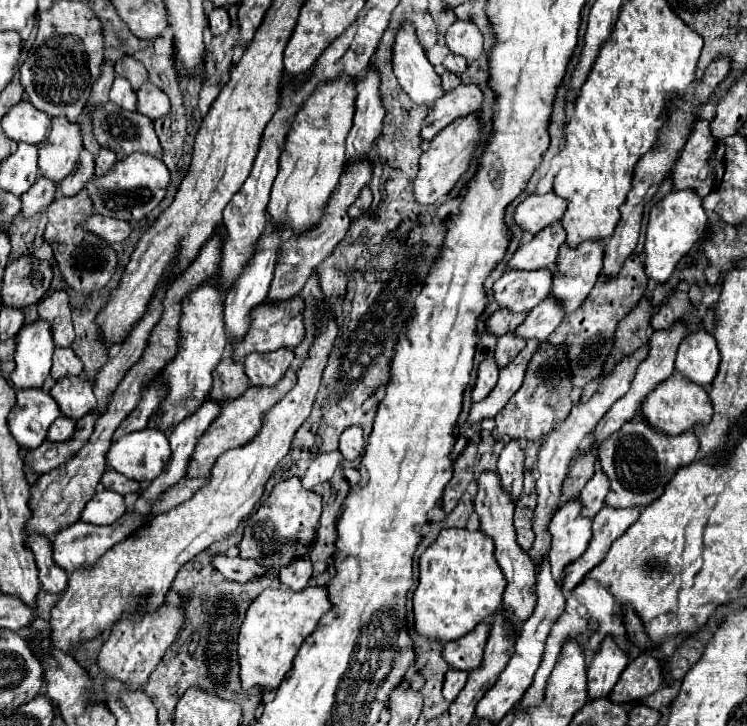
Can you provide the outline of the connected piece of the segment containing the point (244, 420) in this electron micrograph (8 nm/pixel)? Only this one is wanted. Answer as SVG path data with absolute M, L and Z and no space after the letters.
M289 369L277 385L273 385L273 387L255 387L253 385L241 397L231 399L227 405L223 405L217 419L209 425L207 433L203 433L203 437L199 439L199 445L195 447L195 453L191 455L191 469L187 469L187 477L183 477L183 481L179 481L179 485L175 485L175 489L167 489L167 497L163 497L163 501L159 501L159 505L155 505L155 513L165 513L165 511L177 507L179 503L191 499L193 493L201 485L205 485L205 481L209 479L209 471L221 453L249 443L259 433L263 413L269 411L275 405L275 401L283 399L283 395L295 385L295 377L297 377L295 369Z

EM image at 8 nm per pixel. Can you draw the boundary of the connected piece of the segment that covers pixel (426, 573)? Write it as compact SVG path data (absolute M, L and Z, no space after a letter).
M443 529L439 537L423 551L419 559L419 587L413 593L413 613L415 613L415 629L423 637L429 639L445 639L453 641L461 635L469 633L477 623L495 613L501 607L501 595L507 585L503 581L503 571L499 569L493 557L493 541L481 531L467 529Z

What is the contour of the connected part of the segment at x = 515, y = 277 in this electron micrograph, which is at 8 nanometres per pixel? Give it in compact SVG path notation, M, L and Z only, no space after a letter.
M535 269L535 271L507 271L493 287L495 301L501 307L509 307L511 311L531 311L537 307L551 291L551 271Z

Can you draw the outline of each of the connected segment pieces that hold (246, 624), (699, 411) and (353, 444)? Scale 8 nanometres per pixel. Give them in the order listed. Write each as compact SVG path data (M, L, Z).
M287 587L265 589L249 605L239 629L237 655L241 665L239 677L243 689L261 687L261 691L275 691L285 673L291 669L301 643L317 629L319 619L329 609L331 603L325 587L307 587L303 591L291 591Z
M673 373L673 377L659 383L659 387L653 389L653 393L649 393L643 399L641 409L647 421L651 423L651 427L659 429L661 433L669 433L669 435L679 435L687 429L693 429L695 423L709 423L713 415L713 407L711 407L711 399L707 391L687 381L687 377L683 377L681 373Z
M351 425L343 431L341 439L339 439L339 451L343 455L343 459L353 461L363 453L365 441L363 441L363 429L359 425Z

